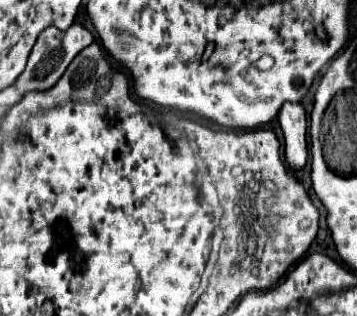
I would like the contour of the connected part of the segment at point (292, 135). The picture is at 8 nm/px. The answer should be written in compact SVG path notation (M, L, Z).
M285 102L279 112L283 124L285 158L291 168L303 168L307 162L307 112L301 102Z

